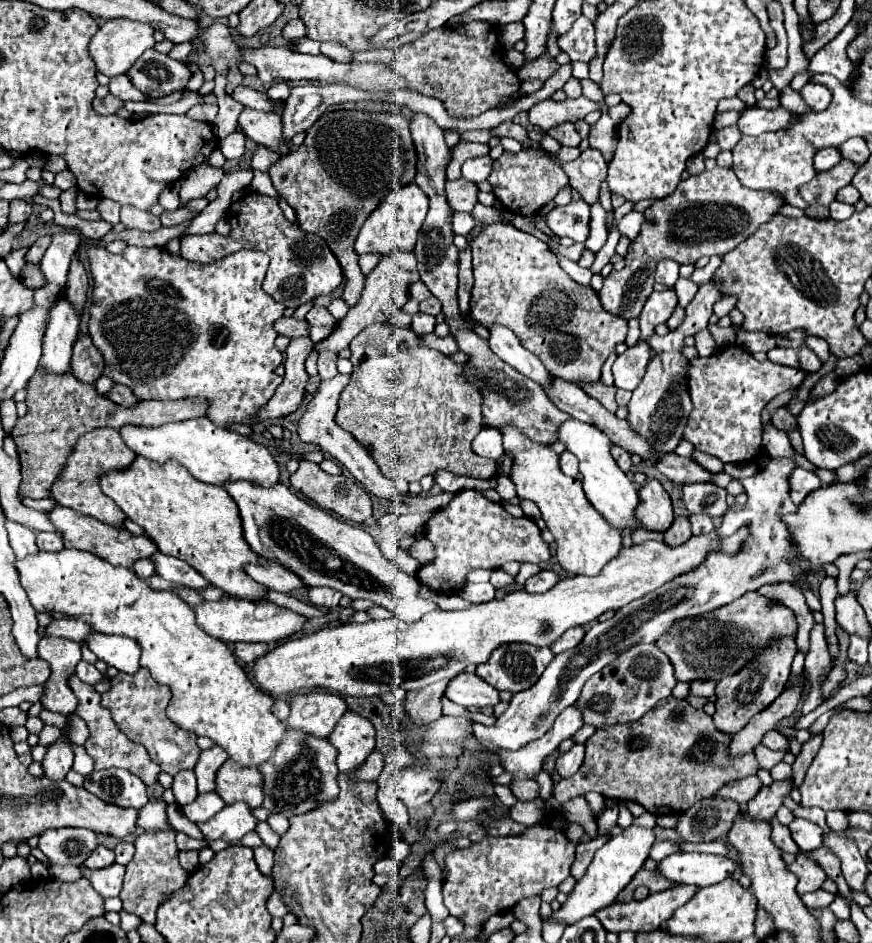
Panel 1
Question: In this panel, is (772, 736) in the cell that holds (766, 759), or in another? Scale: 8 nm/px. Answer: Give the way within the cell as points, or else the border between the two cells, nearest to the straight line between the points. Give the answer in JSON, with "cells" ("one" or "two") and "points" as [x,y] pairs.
{"cells":"two","points":[[762,744],[765,745],[765,747],[768,747],[769,749],[778,752],[788,747]]}

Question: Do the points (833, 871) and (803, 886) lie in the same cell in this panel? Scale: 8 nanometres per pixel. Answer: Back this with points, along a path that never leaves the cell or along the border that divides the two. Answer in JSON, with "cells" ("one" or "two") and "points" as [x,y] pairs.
{"cells":"two","points":[[797,855],[802,855],[806,858],[815,860],[815,863],[818,863],[819,867],[823,868],[823,871],[827,874],[828,878]]}

